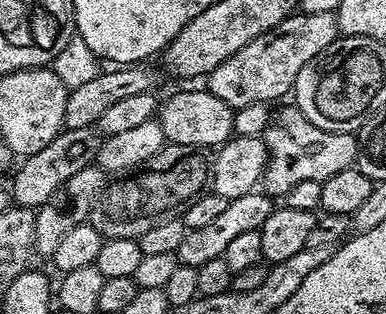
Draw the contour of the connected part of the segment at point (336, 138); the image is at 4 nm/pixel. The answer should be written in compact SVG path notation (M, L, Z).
M294 106L276 111L261 138L267 144L267 169L263 171L261 188L272 198L286 197L297 182L321 182L333 178L333 174L352 167L359 159L356 133L321 130L321 126L313 126L313 122Z

